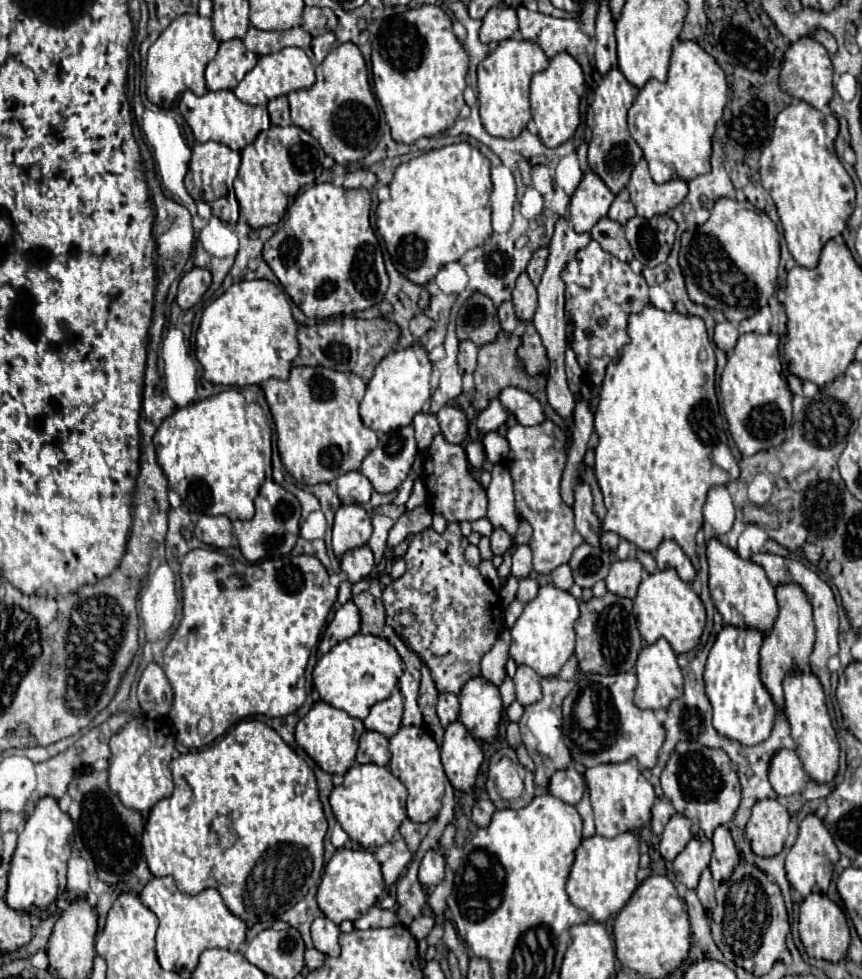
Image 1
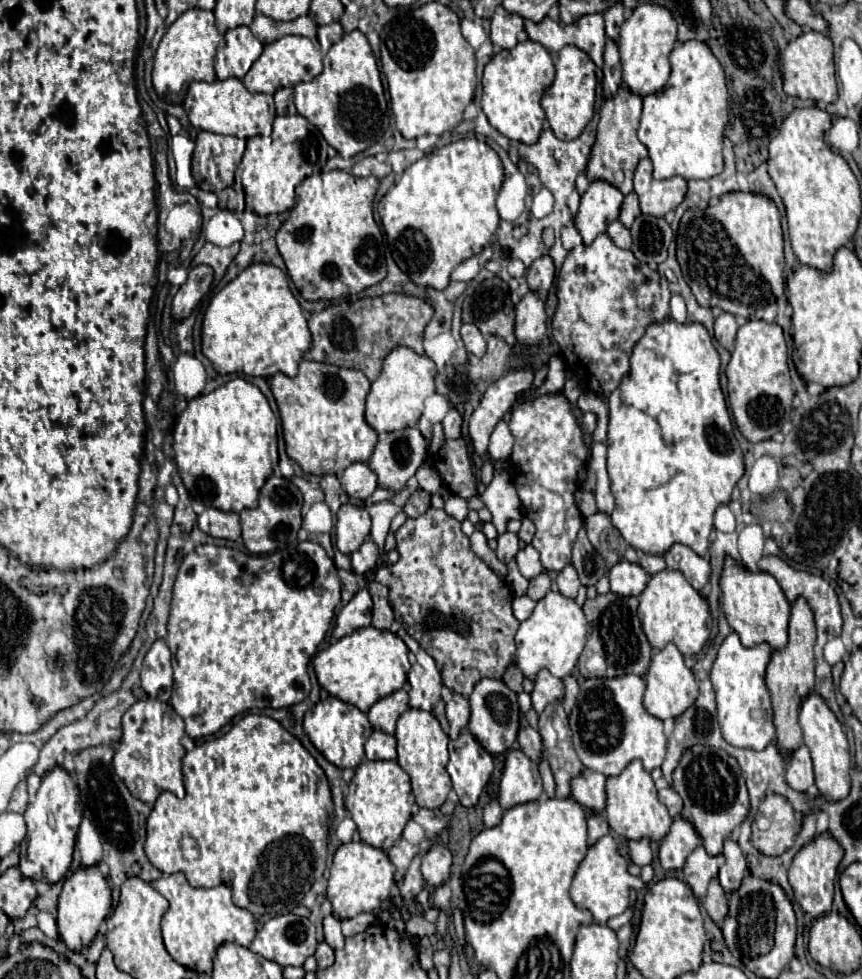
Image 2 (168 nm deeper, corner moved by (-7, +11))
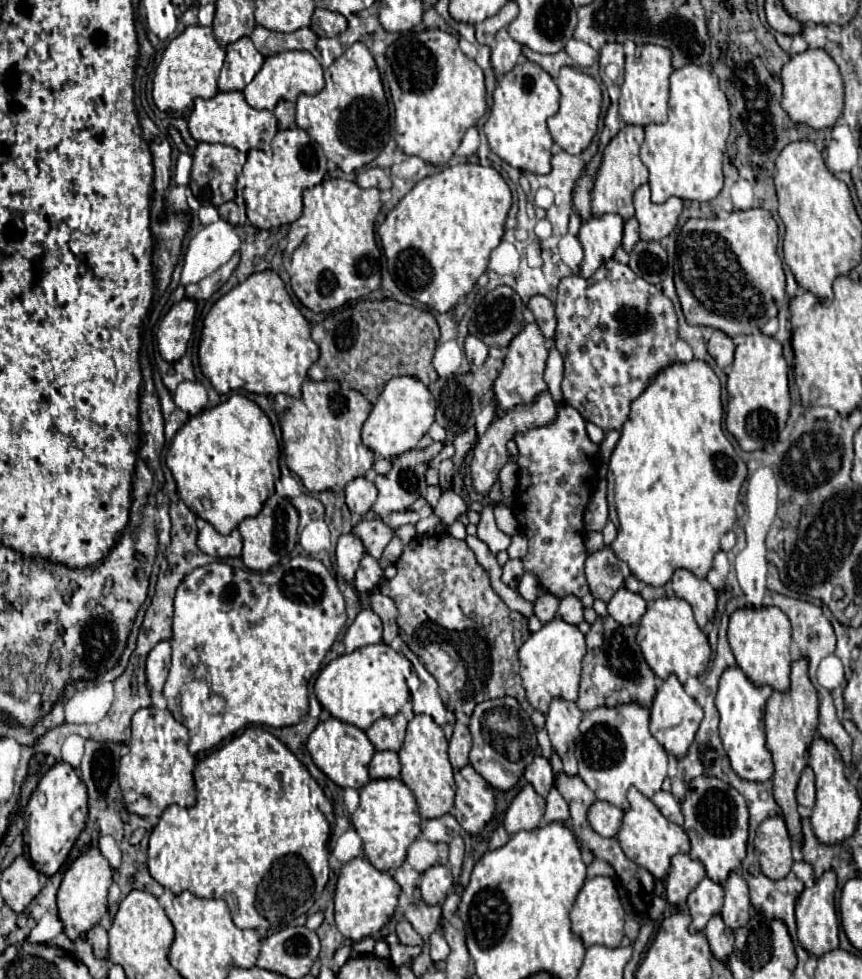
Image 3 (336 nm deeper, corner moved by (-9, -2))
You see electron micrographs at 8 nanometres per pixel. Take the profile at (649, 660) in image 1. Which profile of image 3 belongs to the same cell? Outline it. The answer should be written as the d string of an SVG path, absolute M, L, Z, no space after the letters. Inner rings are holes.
M675 675L665 679L661 689L657 691L653 707L651 707L651 735L667 751L667 755L673 755L675 759L683 759L687 749L693 743L693 737L695 737L701 721L703 721L703 709L697 705L695 699L691 699L685 693L679 679Z

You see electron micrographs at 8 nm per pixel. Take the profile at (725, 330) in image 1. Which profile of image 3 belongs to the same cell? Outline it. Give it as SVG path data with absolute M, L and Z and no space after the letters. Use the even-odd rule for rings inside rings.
M713 331L711 339L707 341L707 353L715 359L715 363L725 369L733 363L733 353L735 353L735 343L731 337L727 337L723 331Z

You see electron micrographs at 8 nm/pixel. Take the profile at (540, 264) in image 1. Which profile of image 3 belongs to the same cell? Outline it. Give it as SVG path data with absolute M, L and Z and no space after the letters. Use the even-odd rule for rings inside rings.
M535 295L535 297L531 297L531 301L529 301L527 307L533 311L535 321L537 321L539 329L543 331L543 337L551 343L553 337L555 337L555 325L557 325L553 303L551 303L547 297Z

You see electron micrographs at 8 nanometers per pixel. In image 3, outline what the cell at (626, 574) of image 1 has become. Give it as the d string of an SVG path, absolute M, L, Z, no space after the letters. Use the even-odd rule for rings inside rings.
M621 587L607 605L609 615L621 625L639 625L645 613L645 601L641 595Z

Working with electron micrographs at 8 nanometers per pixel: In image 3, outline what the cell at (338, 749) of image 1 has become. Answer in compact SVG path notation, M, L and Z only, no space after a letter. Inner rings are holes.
M335 717L319 723L315 727L315 731L309 735L309 741L307 741L307 751L313 759L313 763L333 781L337 783L339 787L353 787L353 789L361 789L363 785L367 785L369 779L369 763L371 763L371 757L375 755L375 749L369 741L369 737L365 735L363 729L355 727L355 725L349 725L349 723L343 723Z

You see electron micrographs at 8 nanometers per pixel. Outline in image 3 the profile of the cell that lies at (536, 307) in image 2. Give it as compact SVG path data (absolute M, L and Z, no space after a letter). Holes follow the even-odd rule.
M531 323L519 335L515 335L511 345L507 347L503 367L493 383L493 403L497 405L497 417L499 413L503 413L503 409L511 409L511 405L521 405L523 401L535 401L539 393L547 391L547 383L543 379L545 363L547 363L547 341L539 331L539 327Z

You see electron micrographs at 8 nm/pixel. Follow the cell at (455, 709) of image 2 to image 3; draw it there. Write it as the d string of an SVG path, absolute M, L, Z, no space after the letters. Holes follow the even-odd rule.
M455 723L453 737L449 741L449 759L455 771L463 769L463 765L469 765L469 751L471 751L471 733L463 723Z

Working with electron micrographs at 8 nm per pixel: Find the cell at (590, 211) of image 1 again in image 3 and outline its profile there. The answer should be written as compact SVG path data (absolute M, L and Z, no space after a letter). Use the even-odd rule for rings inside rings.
M619 215L593 217L581 225L579 241L583 245L581 277L591 277L603 261L609 261L623 237L623 219Z

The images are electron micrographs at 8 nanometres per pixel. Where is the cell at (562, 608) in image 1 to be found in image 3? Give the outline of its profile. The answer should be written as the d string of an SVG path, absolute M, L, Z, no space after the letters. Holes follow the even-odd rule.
M559 617L545 623L541 631L531 633L531 637L519 649L519 675L527 693L527 701L535 711L547 715L549 703L555 697L561 697L565 701L577 701L581 659L585 657L585 653L587 645L583 633L575 625L569 625Z

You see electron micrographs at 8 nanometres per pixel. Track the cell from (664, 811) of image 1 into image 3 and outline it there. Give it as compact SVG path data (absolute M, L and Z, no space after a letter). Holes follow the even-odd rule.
M657 791L657 793L651 797L651 801L657 805L657 809L659 809L669 821L673 821L673 823L677 823L677 825L683 825L681 805L679 805L679 801L677 801L671 793L667 793L667 791Z

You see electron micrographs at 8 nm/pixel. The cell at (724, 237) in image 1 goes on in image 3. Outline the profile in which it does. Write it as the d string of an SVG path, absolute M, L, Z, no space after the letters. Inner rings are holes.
M767 209L733 211L727 219L689 219L677 237L675 287L689 325L713 327L731 339L747 335L775 317L785 301L785 273L777 255L777 223Z

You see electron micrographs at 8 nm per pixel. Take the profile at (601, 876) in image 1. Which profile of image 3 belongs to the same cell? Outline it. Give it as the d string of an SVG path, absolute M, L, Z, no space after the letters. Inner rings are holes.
M595 877L595 879L585 881L571 909L571 931L583 941L583 947L585 949L591 945L603 945L611 949L619 947L625 935L623 923L625 923L625 911L621 907L615 883L609 877Z

